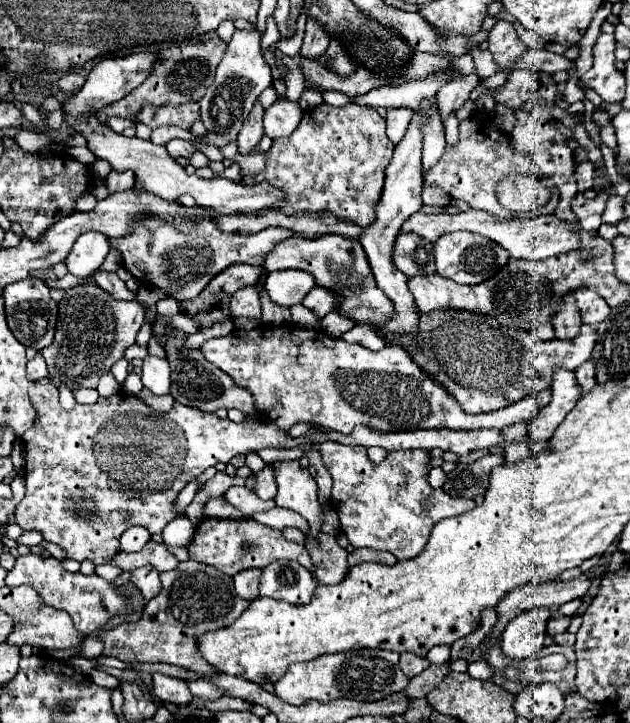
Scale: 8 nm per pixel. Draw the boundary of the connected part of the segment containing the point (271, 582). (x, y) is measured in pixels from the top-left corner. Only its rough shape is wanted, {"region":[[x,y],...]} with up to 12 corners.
{"region":[[297,562],[263,568],[259,596],[307,604],[317,582]]}

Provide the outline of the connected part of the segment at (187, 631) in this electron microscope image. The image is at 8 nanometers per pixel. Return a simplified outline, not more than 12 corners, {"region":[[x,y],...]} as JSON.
{"region":[[201,562],[161,572],[141,620],[103,632],[105,656],[215,676],[197,638],[251,602]]}

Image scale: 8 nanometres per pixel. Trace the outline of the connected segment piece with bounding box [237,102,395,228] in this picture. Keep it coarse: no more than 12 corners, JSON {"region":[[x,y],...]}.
{"region":[[323,102],[263,172],[287,216],[375,220],[393,142],[377,110]]}

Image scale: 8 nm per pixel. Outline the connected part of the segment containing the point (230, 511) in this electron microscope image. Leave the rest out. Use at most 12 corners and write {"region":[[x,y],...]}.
{"region":[[225,498],[205,504],[207,518],[243,518]]}

